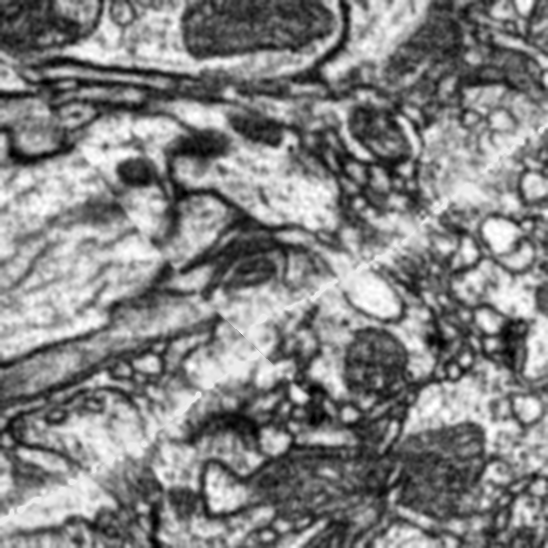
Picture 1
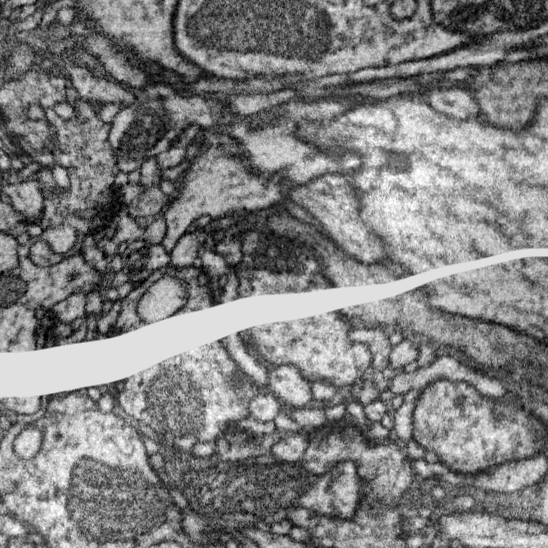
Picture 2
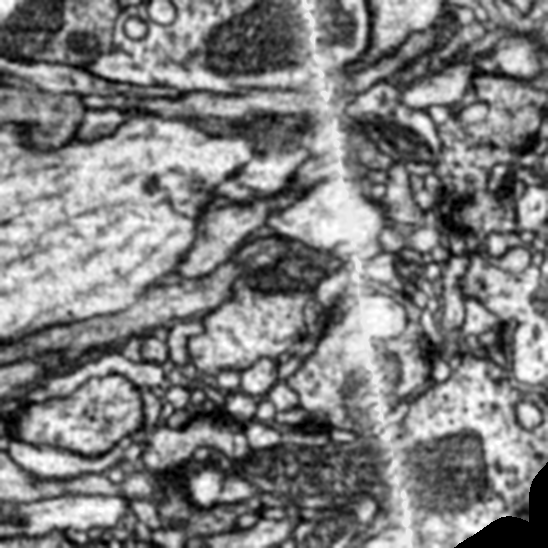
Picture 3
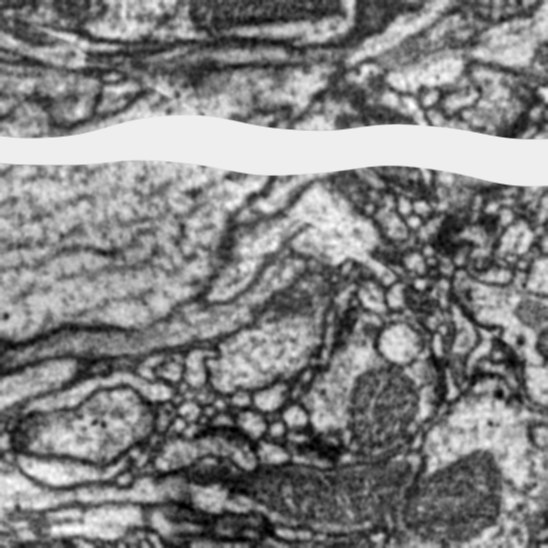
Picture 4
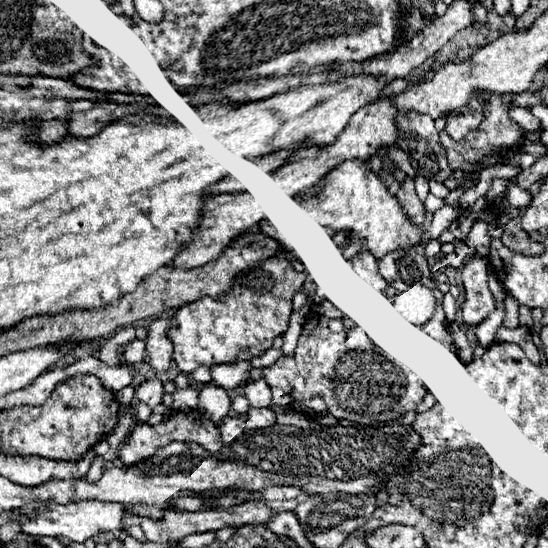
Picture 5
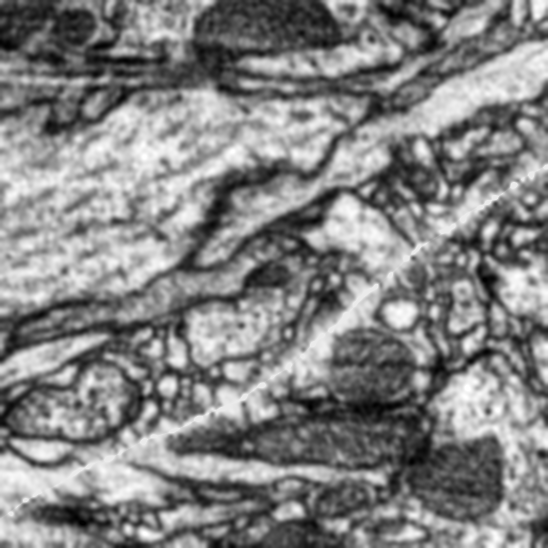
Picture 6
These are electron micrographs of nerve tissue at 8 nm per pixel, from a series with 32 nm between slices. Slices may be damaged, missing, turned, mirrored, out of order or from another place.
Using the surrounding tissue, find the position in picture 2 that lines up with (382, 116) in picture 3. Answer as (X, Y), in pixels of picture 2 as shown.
(160, 115)

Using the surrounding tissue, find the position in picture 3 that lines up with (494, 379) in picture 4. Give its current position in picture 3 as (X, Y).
(483, 360)

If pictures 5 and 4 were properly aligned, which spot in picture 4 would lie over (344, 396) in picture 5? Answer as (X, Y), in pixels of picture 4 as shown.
(358, 426)

